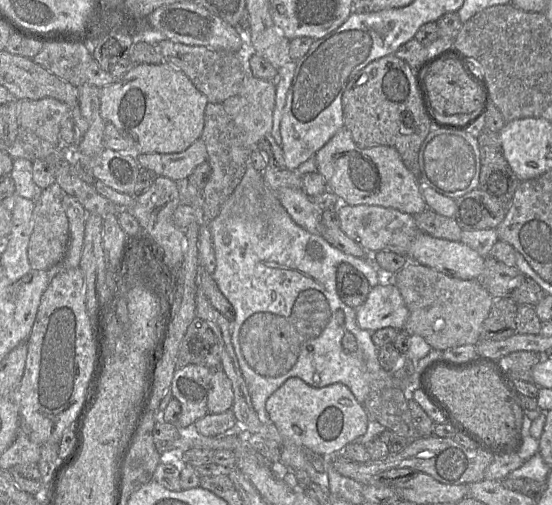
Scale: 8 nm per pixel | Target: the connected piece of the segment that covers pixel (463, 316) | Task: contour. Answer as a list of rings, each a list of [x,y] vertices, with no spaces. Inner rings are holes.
[[[408,261],[392,277],[408,309],[404,330],[409,335],[421,336],[432,349],[445,350],[462,345],[475,345],[480,339],[482,324],[488,317],[494,298],[477,280],[464,280],[446,275],[414,261]]]

